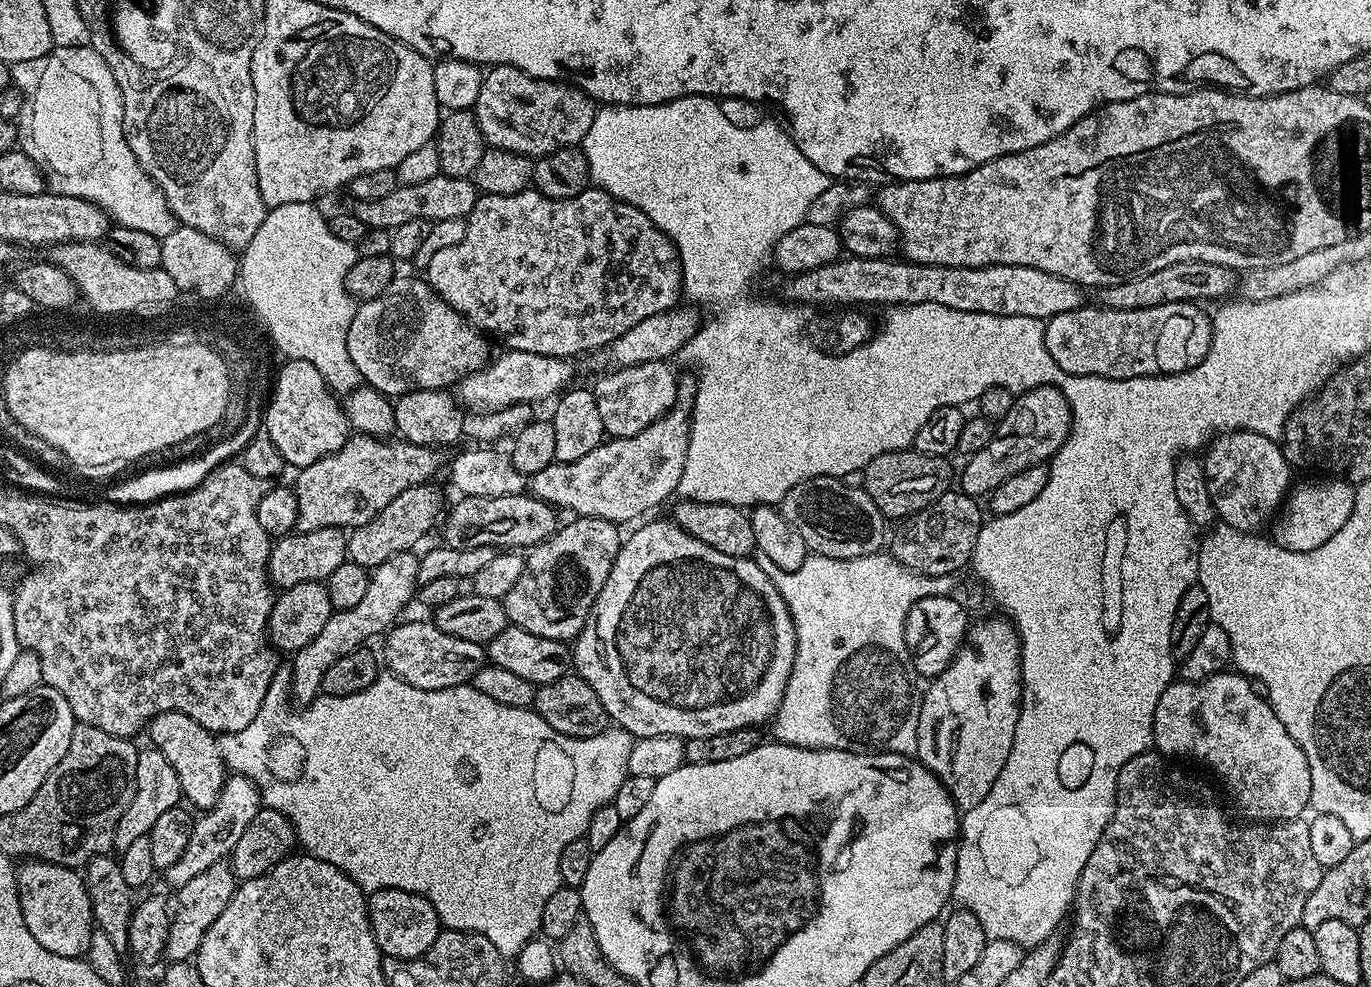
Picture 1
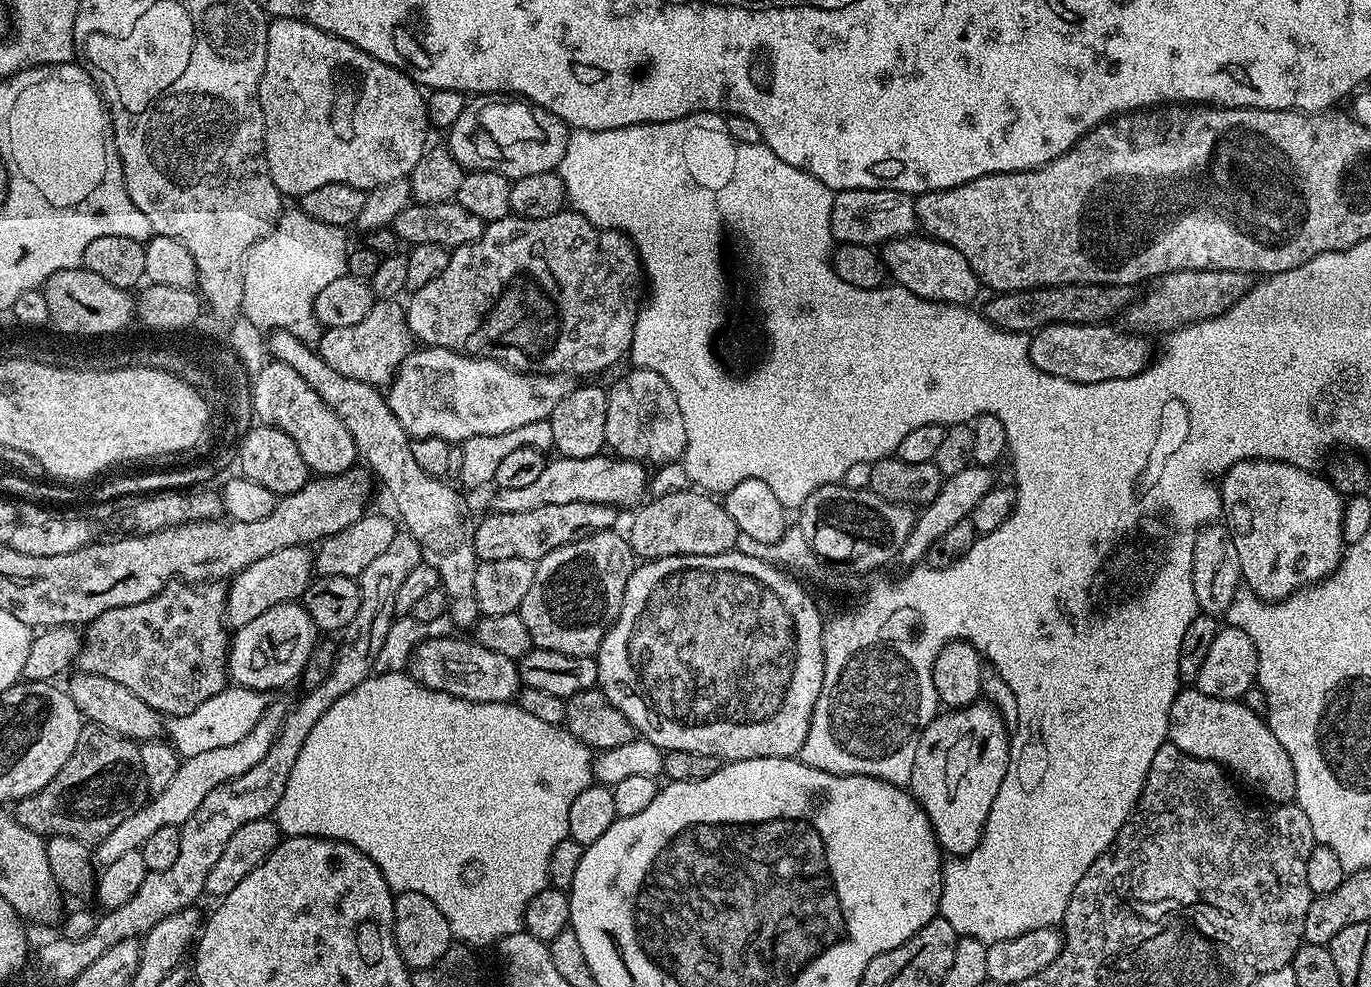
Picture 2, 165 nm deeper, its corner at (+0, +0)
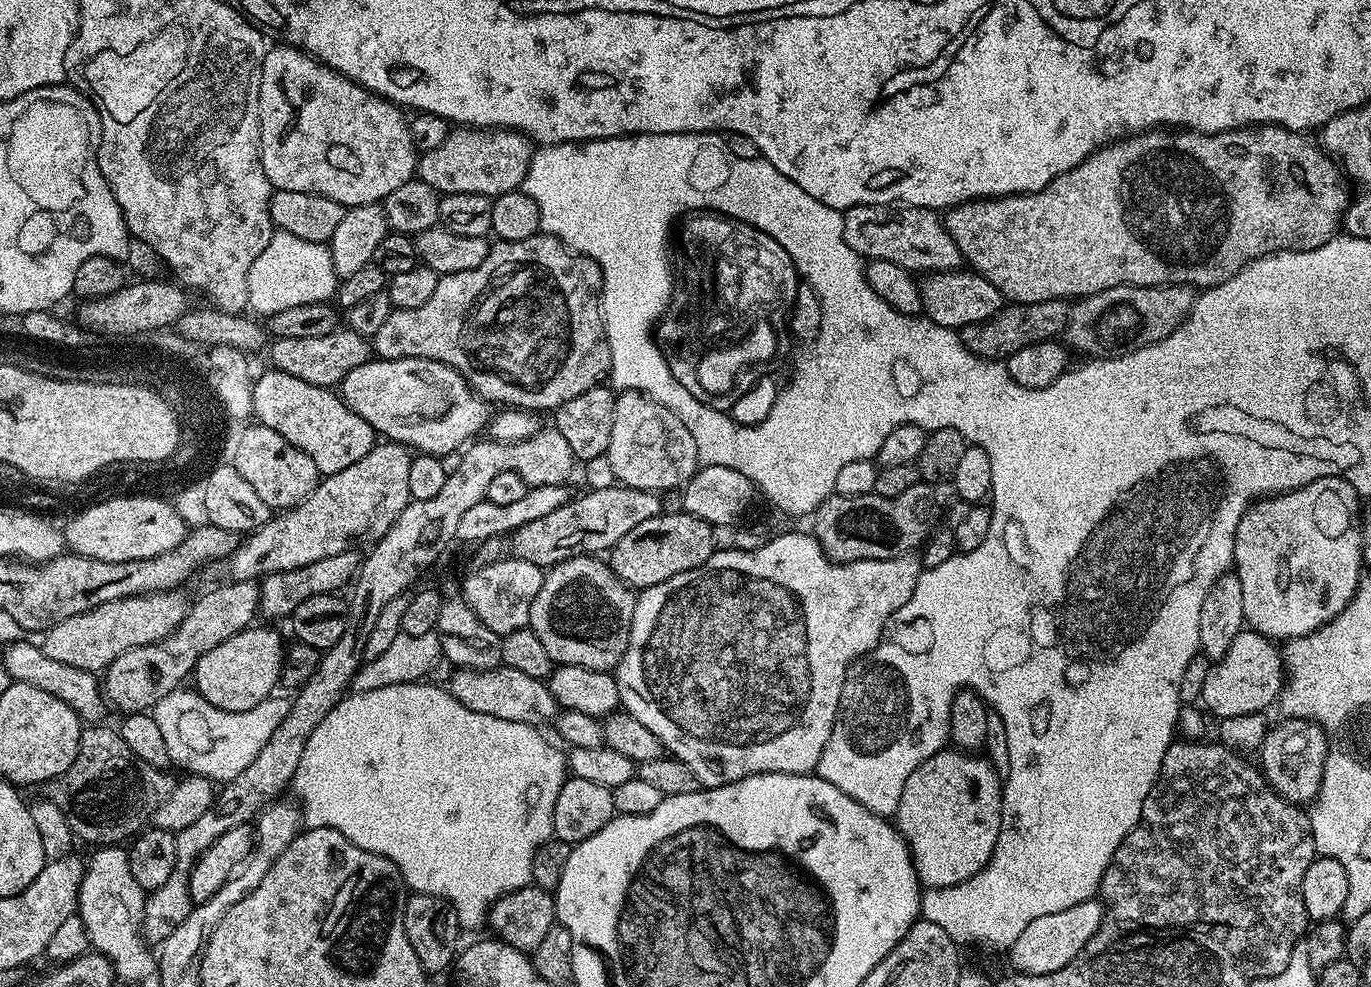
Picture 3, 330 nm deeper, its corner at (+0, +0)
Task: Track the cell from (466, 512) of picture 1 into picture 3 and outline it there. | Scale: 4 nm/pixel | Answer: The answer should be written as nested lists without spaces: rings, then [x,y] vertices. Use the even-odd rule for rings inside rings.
[[[615,487],[596,488],[585,496],[573,495],[568,503],[546,514],[546,518],[526,522],[526,526],[511,533],[511,555],[518,560],[534,562],[534,566],[547,570],[571,556],[607,553],[619,540],[626,538],[626,534],[630,534],[634,526],[642,526],[646,518],[661,515],[661,497],[657,493],[637,488]]]

